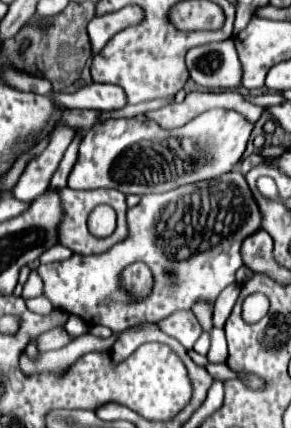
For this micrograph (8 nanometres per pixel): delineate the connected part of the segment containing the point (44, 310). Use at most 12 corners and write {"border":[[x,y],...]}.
{"border":[[28,299],[26,307],[38,315],[50,315],[50,301],[42,299]]}

